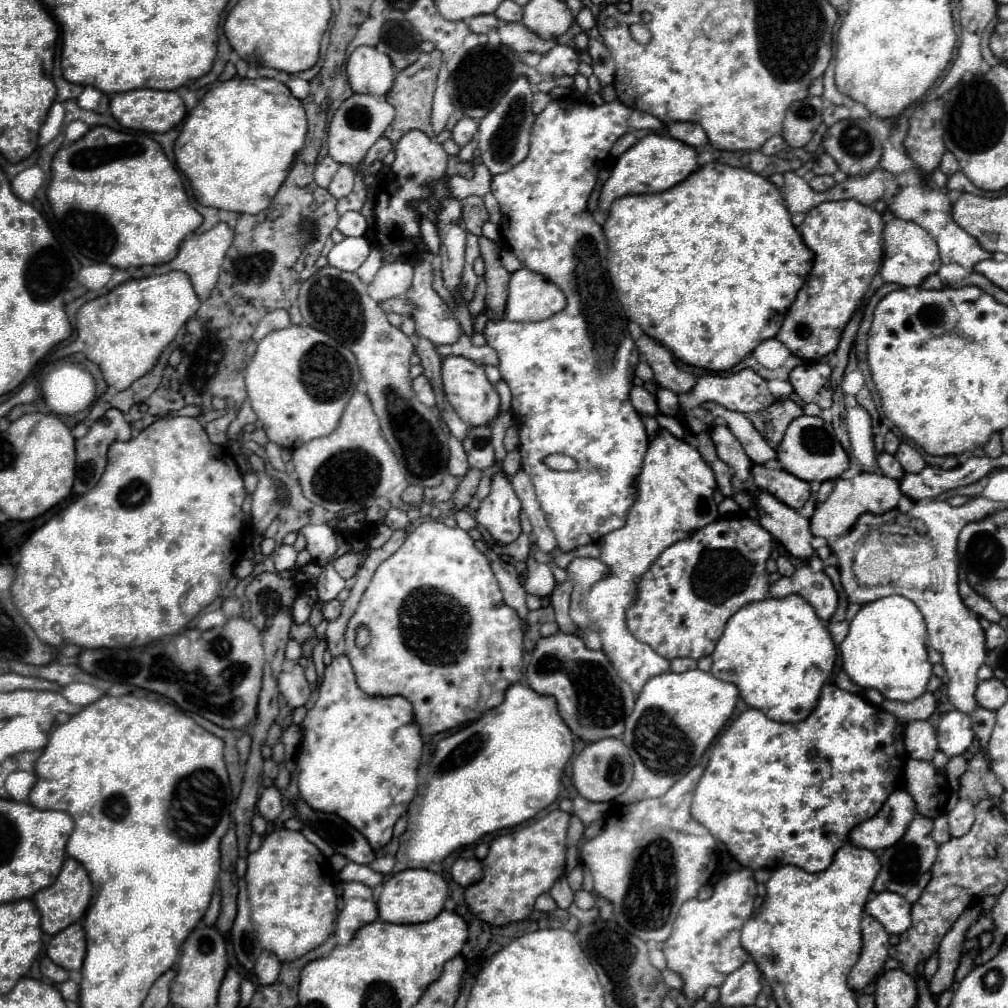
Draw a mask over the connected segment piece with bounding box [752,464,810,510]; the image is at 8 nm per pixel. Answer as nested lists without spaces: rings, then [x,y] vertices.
[[[754,464],[752,478],[758,490],[772,494],[774,498],[778,498],[780,502],[784,502],[794,510],[800,510],[810,498],[810,484],[806,480],[792,476],[786,470],[772,470],[772,468]]]

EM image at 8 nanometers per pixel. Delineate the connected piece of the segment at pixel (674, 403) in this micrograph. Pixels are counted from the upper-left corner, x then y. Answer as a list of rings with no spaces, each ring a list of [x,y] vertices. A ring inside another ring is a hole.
[[[658,388],[660,394],[658,394],[658,406],[660,406],[660,412],[666,414],[666,416],[676,416],[678,414],[678,396],[668,390],[668,388]]]

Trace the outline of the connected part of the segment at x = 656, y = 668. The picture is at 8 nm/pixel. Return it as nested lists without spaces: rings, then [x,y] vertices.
[[[660,430],[658,436],[650,440],[642,472],[636,478],[636,488],[638,498],[628,512],[626,526],[606,534],[598,544],[600,560],[608,566],[610,574],[592,586],[586,608],[592,622],[600,628],[602,652],[620,678],[638,694],[648,678],[670,670],[670,660],[636,640],[626,626],[626,608],[636,602],[638,576],[642,576],[668,546],[690,538],[696,530],[718,520],[718,510],[714,502],[716,480],[712,468],[702,460],[696,448],[680,442],[668,430]]]

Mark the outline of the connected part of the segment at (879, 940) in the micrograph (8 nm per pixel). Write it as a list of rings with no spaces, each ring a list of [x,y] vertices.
[[[864,916],[862,918],[862,954],[848,976],[848,986],[852,990],[862,990],[864,986],[868,986],[872,978],[882,970],[886,958],[888,958],[888,934],[884,926],[876,918]]]

